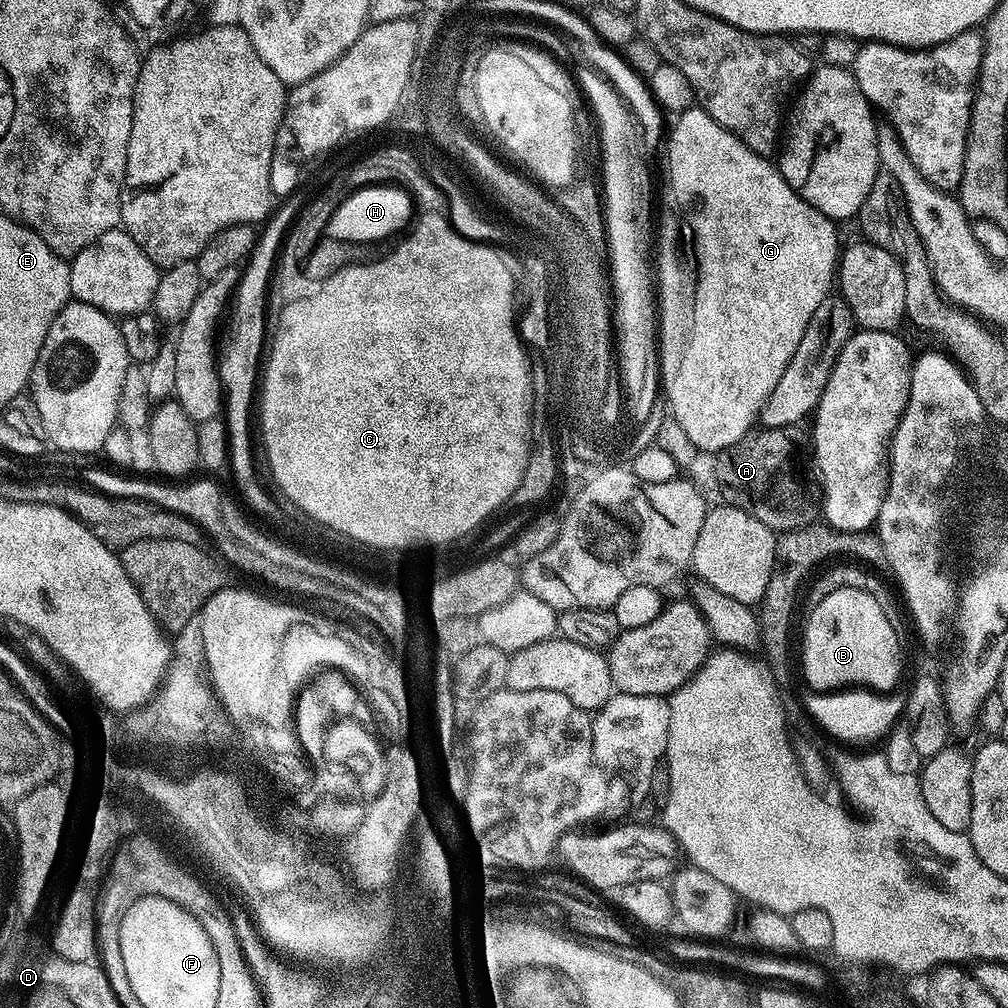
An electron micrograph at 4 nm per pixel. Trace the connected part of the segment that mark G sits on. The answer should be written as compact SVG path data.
M693 106L687 112L679 113L675 120L676 125L673 128L671 125L666 136L666 155L672 159L672 184L676 184L676 196L680 196L694 230L696 253L700 260L700 296L696 304L696 336L692 336L692 348L688 348L684 368L680 368L680 376L676 379L674 390L666 400L668 404L672 404L671 419L678 421L682 430L686 430L690 442L694 442L694 446L701 453L719 454L753 431L754 425L760 419L760 411L766 398L770 398L774 386L778 386L778 378L782 378L786 366L790 366L790 358L794 358L794 350L798 350L798 342L802 342L802 334L806 334L806 326L810 326L814 310L818 310L818 306L822 306L822 302L833 291L834 277L838 272L837 225L817 208L807 204L787 184L775 163L769 162L757 152L751 152L734 133L727 132L718 122L714 122L714 118L710 118L710 114L703 108Z

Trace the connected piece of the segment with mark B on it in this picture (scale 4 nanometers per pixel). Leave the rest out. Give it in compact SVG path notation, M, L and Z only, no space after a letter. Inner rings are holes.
M840 590L837 596L828 596L820 609L807 615L802 637L802 676L804 672L805 682L816 691L813 693L832 694L853 686L891 692L897 687L902 662L894 656L892 628L887 628L876 604L871 604L868 596L860 596L859 590Z

